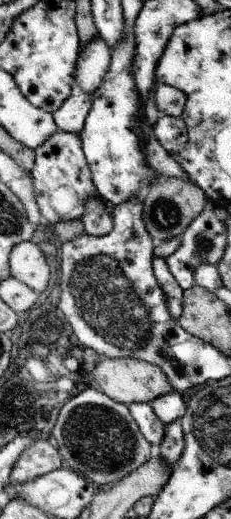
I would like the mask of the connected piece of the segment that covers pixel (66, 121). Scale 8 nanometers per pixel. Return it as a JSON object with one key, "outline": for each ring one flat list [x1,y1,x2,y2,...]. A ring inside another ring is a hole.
{"outline":[[72,94,62,105,56,110,54,116,55,124,58,130,80,134,83,130,85,119,91,110,93,97,91,94,81,95]]}

